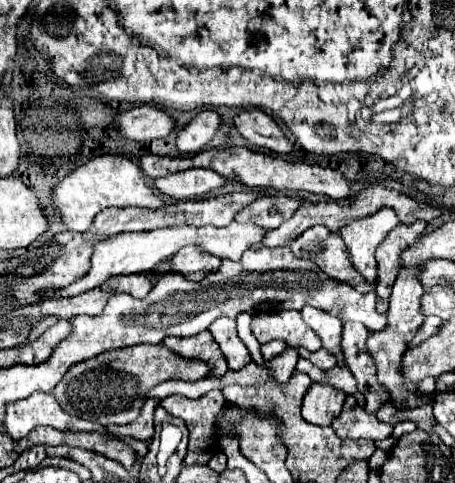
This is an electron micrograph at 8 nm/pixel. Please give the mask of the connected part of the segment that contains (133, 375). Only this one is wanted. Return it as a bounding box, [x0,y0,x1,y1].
[54,343,210,425]

